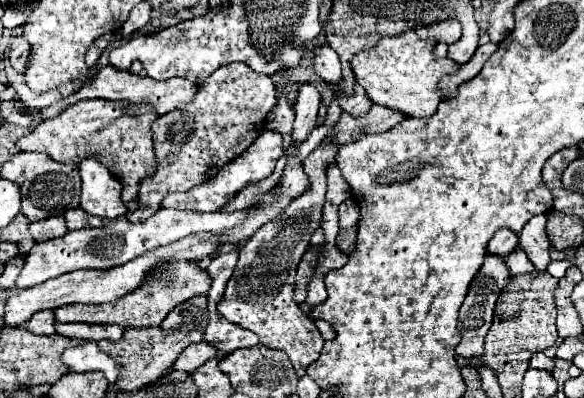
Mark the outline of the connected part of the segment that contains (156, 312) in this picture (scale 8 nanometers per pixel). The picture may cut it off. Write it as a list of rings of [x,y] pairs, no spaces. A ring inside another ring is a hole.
[[[175,264],[175,268],[157,268],[157,272],[149,272],[145,284],[123,296],[123,300],[115,300],[111,304],[69,304],[55,310],[57,322],[87,322],[87,324],[119,324],[119,326],[159,326],[165,316],[181,302],[207,294],[209,278],[205,270],[197,264]]]

